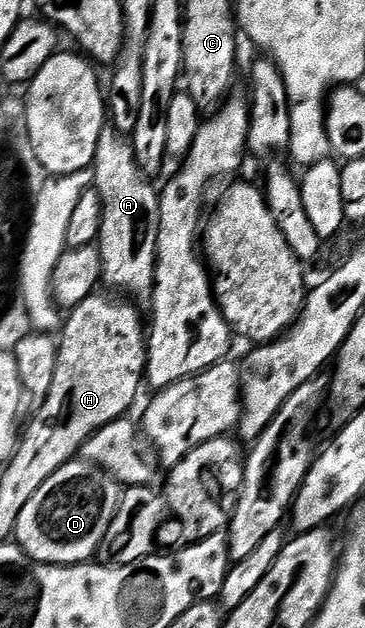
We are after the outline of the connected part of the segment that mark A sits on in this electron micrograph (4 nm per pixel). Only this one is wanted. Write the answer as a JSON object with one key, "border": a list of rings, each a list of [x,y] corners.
{"border":[[[112,125],[99,133],[99,145],[91,168],[93,187],[103,201],[101,222],[101,278],[104,286],[118,287],[138,304],[148,304],[153,297],[153,282],[157,268],[157,242],[159,241],[158,188],[149,184],[150,176],[139,169],[130,136]]]}

